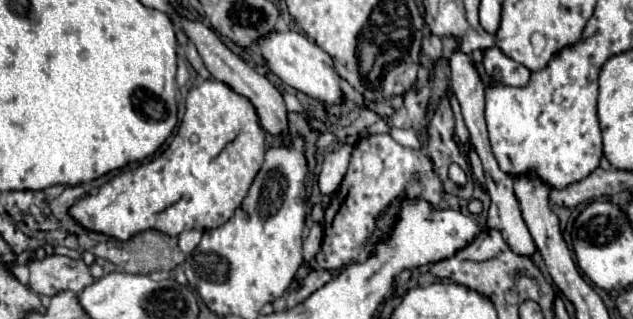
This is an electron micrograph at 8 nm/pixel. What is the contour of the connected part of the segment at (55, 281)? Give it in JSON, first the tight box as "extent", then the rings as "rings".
{"extent":[28,254,94,296],"rings":[[[50,254],[44,260],[32,258],[28,262],[30,270],[30,288],[42,296],[54,296],[62,290],[82,292],[94,278],[88,272],[88,266],[82,260],[68,256]]]}

